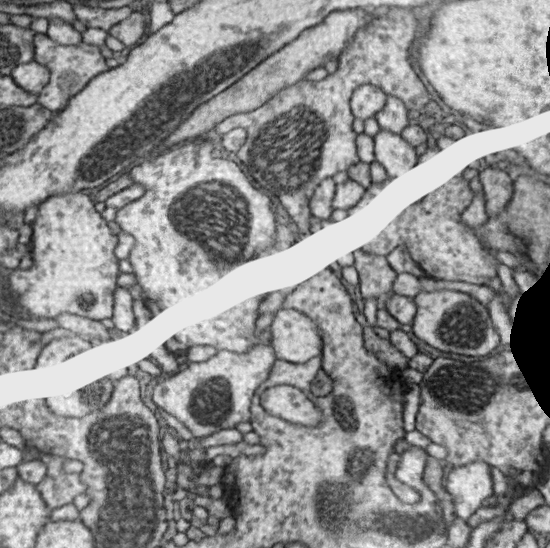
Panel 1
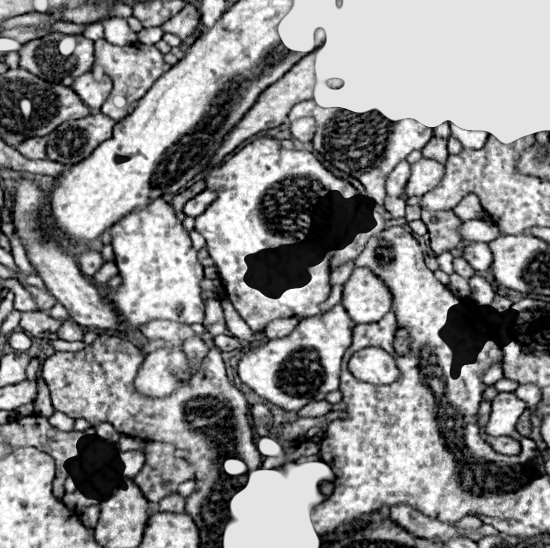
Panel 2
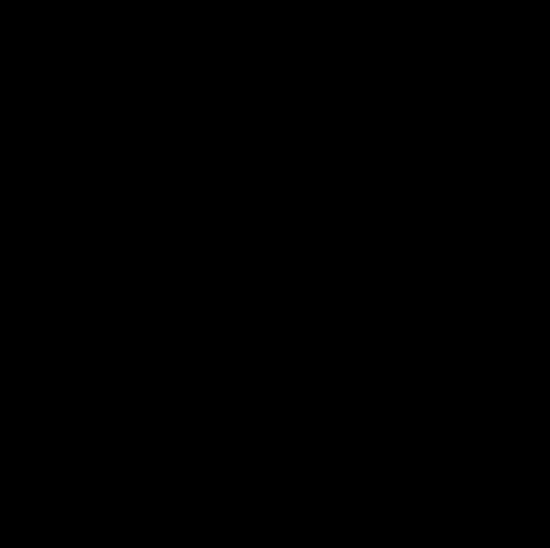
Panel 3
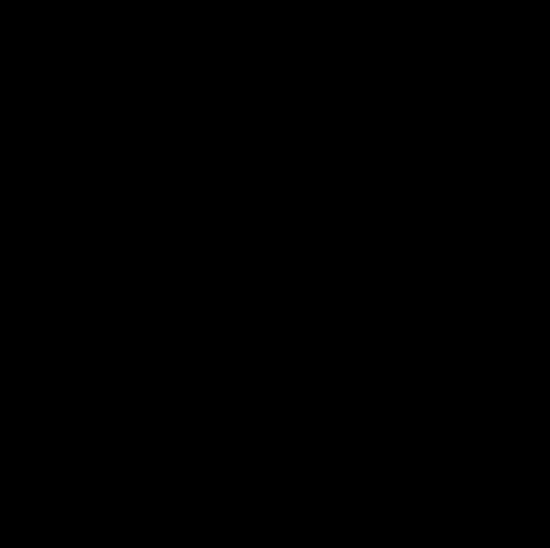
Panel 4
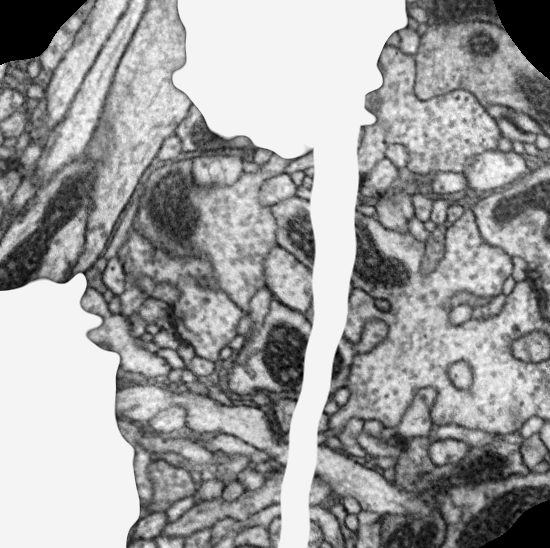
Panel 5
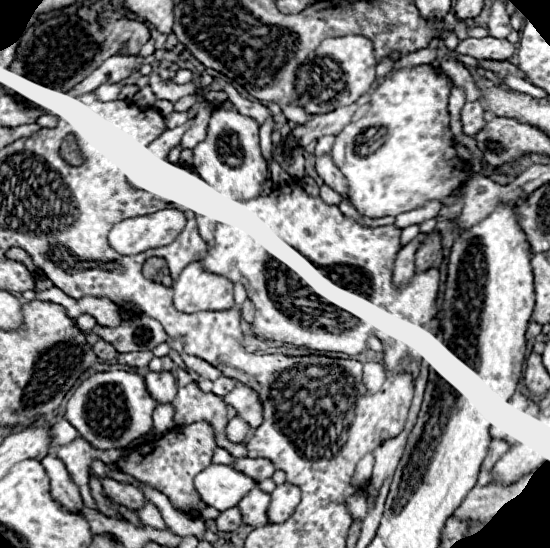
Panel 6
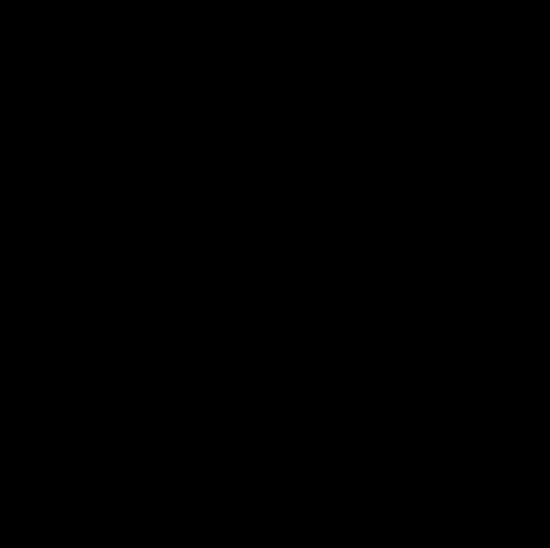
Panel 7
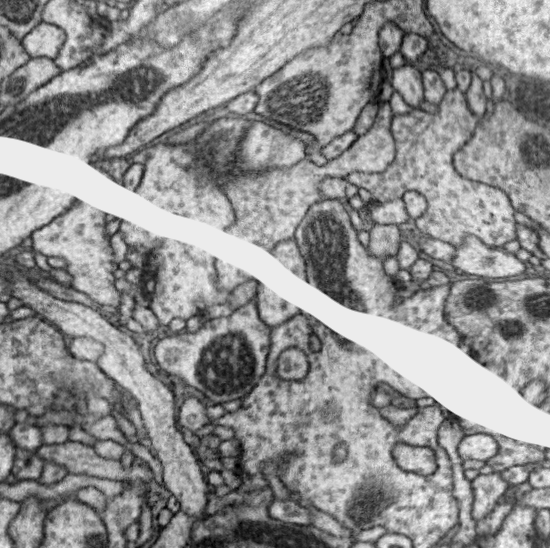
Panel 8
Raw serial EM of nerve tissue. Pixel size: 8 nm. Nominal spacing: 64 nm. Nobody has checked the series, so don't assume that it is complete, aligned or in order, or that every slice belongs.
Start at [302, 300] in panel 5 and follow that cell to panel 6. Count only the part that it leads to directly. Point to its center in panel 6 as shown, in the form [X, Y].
[193, 288]

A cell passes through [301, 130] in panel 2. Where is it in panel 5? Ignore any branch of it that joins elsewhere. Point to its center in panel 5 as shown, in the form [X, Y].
[172, 147]

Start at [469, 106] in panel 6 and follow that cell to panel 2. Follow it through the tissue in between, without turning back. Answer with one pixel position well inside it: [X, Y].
[106, 274]

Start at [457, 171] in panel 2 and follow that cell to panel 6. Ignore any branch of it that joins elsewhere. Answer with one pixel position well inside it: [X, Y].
[168, 464]

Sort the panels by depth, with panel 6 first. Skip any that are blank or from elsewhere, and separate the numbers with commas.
6, 1, 2, 8, 5

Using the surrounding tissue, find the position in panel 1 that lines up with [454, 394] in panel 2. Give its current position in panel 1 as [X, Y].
[363, 437]

